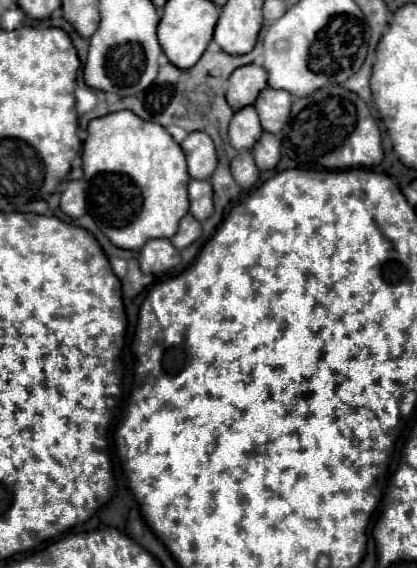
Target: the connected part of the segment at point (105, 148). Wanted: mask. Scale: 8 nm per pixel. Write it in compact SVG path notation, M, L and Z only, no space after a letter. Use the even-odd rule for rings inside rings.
M132 111L92 119L82 161L88 185L88 213L116 247L138 251L148 239L176 235L180 219L190 209L190 175L180 145L162 125L144 121Z

